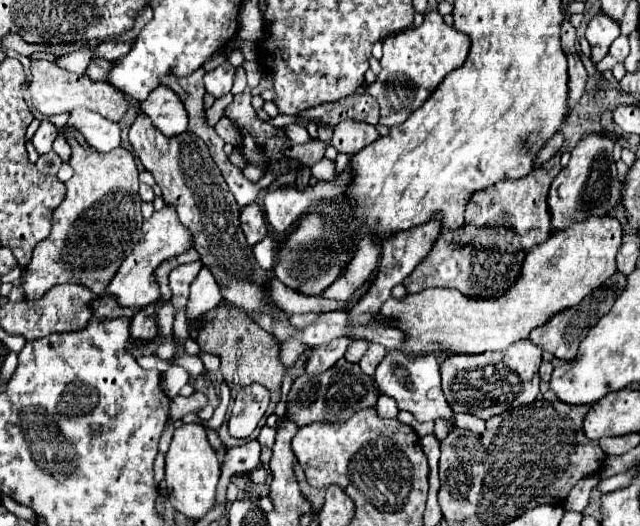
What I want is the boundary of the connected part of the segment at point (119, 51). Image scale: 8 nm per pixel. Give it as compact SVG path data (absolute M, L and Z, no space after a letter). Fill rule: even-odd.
M104 41L100 47L98 47L98 53L94 57L104 57L108 61L116 61L120 57L124 57L128 51L132 49L132 41Z

